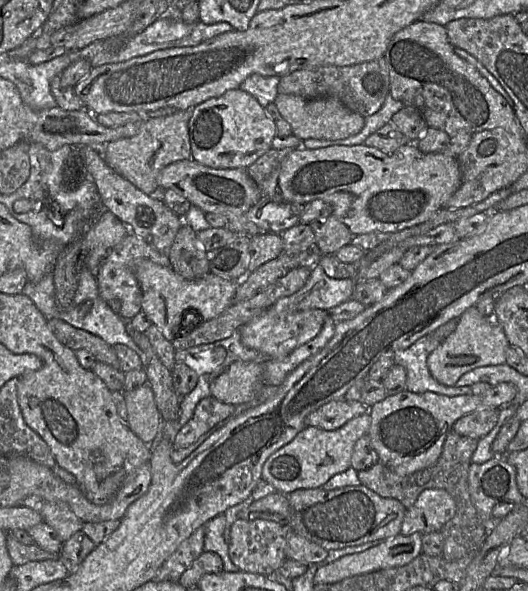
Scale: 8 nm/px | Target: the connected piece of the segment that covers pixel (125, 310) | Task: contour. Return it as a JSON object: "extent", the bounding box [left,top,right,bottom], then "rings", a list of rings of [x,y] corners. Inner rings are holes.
{"extent":[96,227,171,321],"rings":[[[128,227],[128,229],[129,234],[108,254],[96,274],[98,291],[101,299],[105,302],[118,300],[121,304],[118,315],[125,321],[130,321],[130,319],[142,311],[142,291],[133,272],[133,262],[136,259],[149,259],[161,266],[171,267],[167,255],[156,250],[145,240],[133,234],[130,227]]]}

